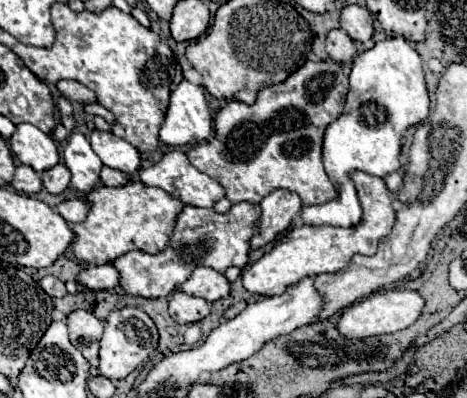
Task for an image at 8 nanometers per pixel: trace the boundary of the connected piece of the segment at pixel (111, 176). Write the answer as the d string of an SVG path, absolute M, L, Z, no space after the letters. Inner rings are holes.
M102 166L102 172L100 172L100 180L104 186L124 186L128 182L128 176L122 174L120 170L114 170L114 168L108 168L108 166Z

